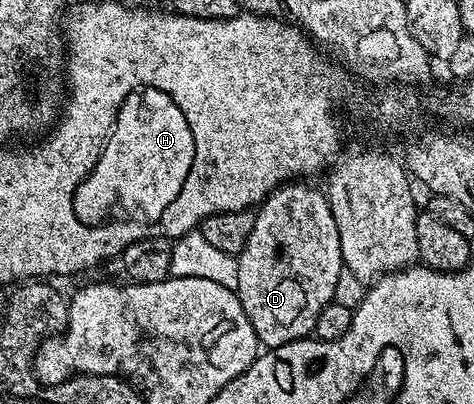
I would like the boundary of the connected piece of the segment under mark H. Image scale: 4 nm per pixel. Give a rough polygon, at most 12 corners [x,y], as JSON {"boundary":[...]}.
{"boundary":[[165,90],[123,100],[80,222],[156,220],[185,188],[189,118]]}

